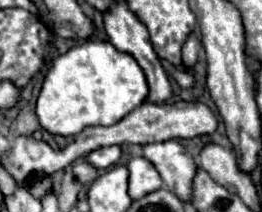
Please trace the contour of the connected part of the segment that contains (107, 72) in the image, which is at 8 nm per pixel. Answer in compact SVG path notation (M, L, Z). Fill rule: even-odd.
M85 41L53 61L37 97L35 113L47 133L73 137L93 125L115 125L139 107L147 93L145 73L131 55L117 51L109 41Z

